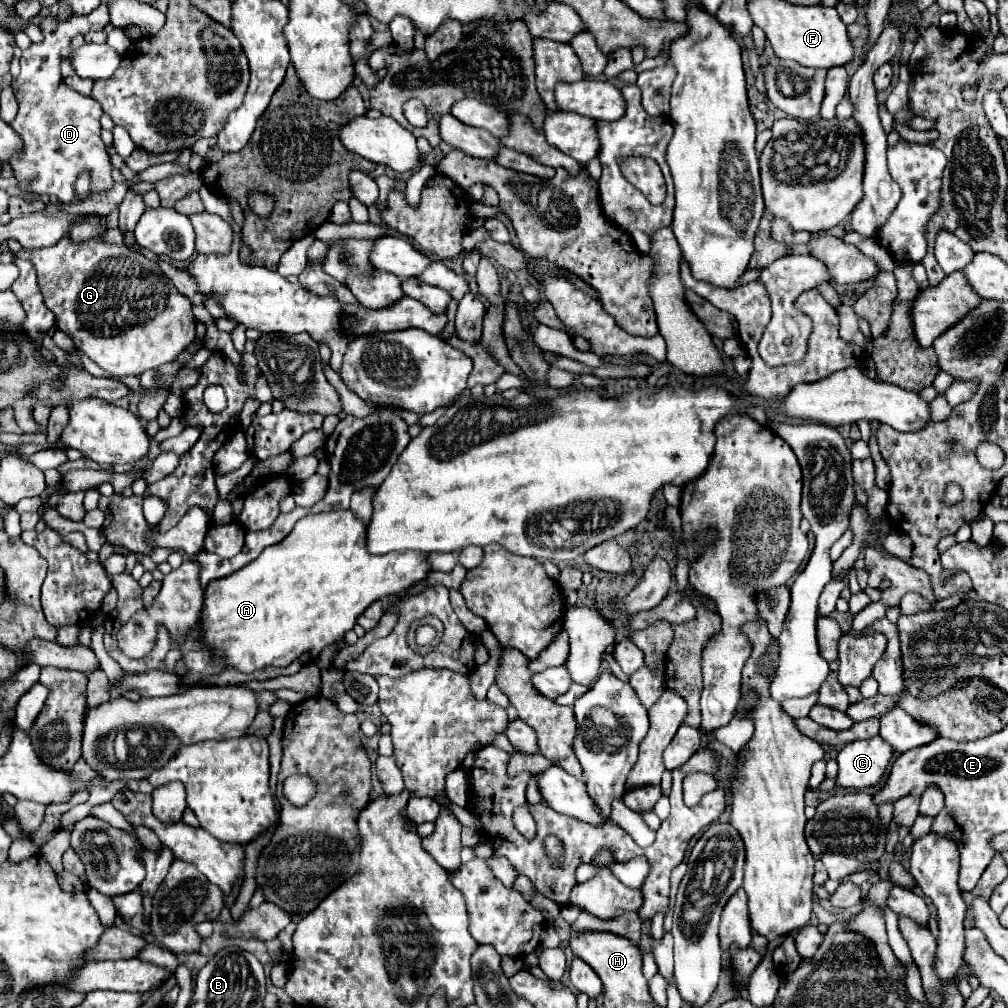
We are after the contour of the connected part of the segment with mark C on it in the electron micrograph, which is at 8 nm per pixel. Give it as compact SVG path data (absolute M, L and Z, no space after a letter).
M881 737L867 741L853 741L845 745L839 755L839 775L837 783L845 789L865 789L875 787L889 767L893 757L893 747Z

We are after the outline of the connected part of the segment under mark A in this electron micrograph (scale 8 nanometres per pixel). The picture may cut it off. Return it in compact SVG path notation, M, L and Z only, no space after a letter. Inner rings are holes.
M331 511L331 513L319 513L319 515L309 515L301 521L297 521L295 529L291 531L291 535L287 535L281 543L273 545L273 547L267 547L253 563L245 565L243 569L235 571L233 575L225 577L225 579L217 579L213 583L209 583L207 591L205 591L205 607L203 607L203 615L201 615L201 627L205 631L203 635L203 643L209 645L209 649L223 649L225 651L225 661L229 667L235 667L239 671L245 671L245 673L253 673L261 667L267 667L267 665L273 665L273 667L285 667L289 665L291 661L295 659L301 659L305 663L309 663L311 659L317 661L319 653L335 643L337 639L343 639L345 631L353 629L357 617L373 603L373 601L379 601L379 599L385 599L385 597L391 597L391 595L399 595L399 593L405 593L409 587L421 583L427 579L427 575L431 573L429 571L429 563L425 563L425 555L421 555L421 551L395 551L395 553L385 553L385 555L373 555L367 551L367 523L361 523L361 519L357 519L353 515L353 511Z

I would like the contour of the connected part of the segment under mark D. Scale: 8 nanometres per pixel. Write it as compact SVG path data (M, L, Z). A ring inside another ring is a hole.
M101 3L93 13L85 17L75 15L67 23L59 23L57 19L43 19L41 31L45 35L45 41L23 51L19 81L11 85L19 101L19 113L13 119L11 127L23 139L23 151L21 155L17 155L17 159L13 159L11 169L23 193L55 195L61 203L75 201L77 197L73 183L83 171L91 173L93 193L99 193L113 185L111 161L101 141L99 117L103 109L95 99L83 97L81 93L67 87L59 69L61 49L69 47L71 39L77 33L103 31L103 27L109 23L111 21L107 3Z

